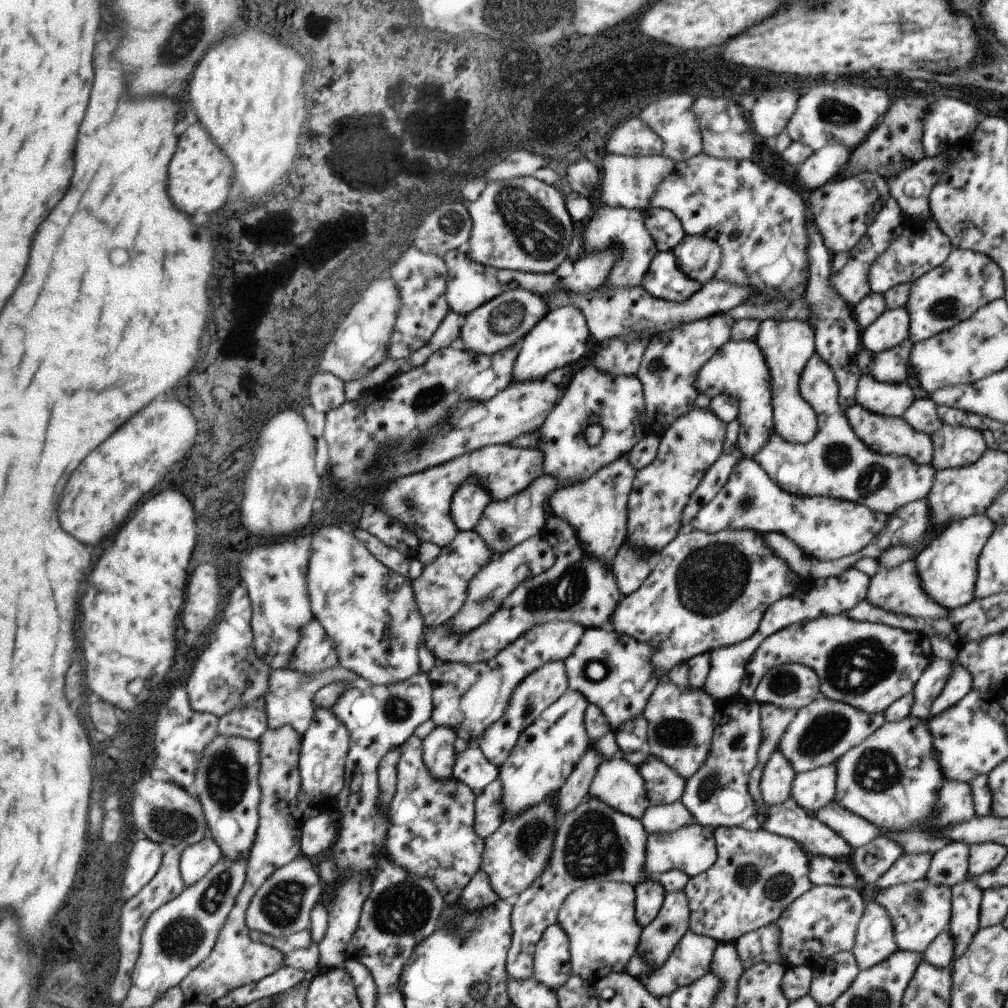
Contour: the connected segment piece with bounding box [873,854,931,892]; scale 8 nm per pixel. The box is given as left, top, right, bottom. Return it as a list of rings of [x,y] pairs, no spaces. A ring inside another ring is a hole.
[[[917,854],[917,856],[901,856],[873,886],[881,890],[895,888],[907,882],[919,882],[927,876],[931,866],[931,854]]]

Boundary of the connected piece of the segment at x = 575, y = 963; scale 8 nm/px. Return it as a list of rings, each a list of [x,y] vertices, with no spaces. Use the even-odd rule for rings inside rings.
[[[621,882],[587,884],[563,902],[557,924],[569,936],[571,976],[581,976],[589,984],[597,984],[607,974],[621,974],[631,962],[641,940],[641,926],[635,918],[635,888]]]

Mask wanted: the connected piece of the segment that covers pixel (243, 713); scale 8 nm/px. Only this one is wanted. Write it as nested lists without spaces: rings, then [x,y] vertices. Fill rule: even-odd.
[[[247,708],[247,710],[235,710],[221,718],[221,734],[233,738],[241,736],[247,740],[261,740],[261,736],[269,730],[269,714],[267,710]]]

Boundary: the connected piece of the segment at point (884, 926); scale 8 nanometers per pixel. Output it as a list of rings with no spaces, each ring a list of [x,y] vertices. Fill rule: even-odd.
[[[869,902],[859,920],[853,956],[859,962],[859,970],[869,970],[875,964],[881,964],[899,950],[895,942],[895,930],[889,918],[887,908],[879,902]]]

